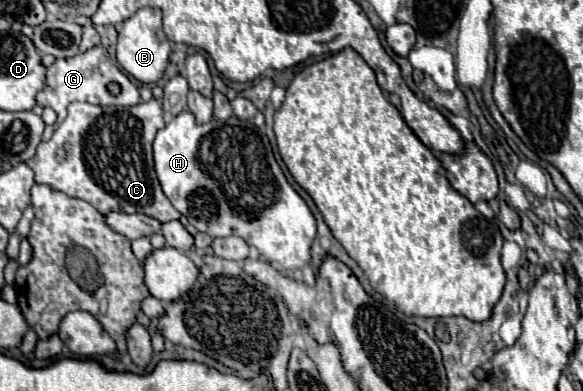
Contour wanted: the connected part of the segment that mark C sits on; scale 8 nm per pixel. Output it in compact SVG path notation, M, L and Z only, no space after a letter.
M156 99L134 107L100 107L92 103L72 103L68 117L54 131L50 141L38 145L28 167L36 175L36 183L62 191L72 199L82 199L94 205L102 215L112 211L142 213L168 223L182 219L170 205L154 173L152 139L164 127L162 105Z

